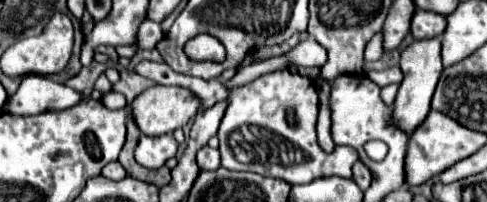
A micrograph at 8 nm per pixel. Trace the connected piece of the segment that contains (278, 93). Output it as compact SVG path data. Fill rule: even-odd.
M292 70L268 72L254 82L234 88L230 92L230 104L222 118L220 160L228 170L256 172L268 178L278 178L288 184L306 184L318 176L342 176L352 178L352 164L358 160L354 148L342 146L332 154L324 154L316 142L316 118L318 118L318 92L316 82L300 76ZM286 110L296 110L296 128L286 124Z

